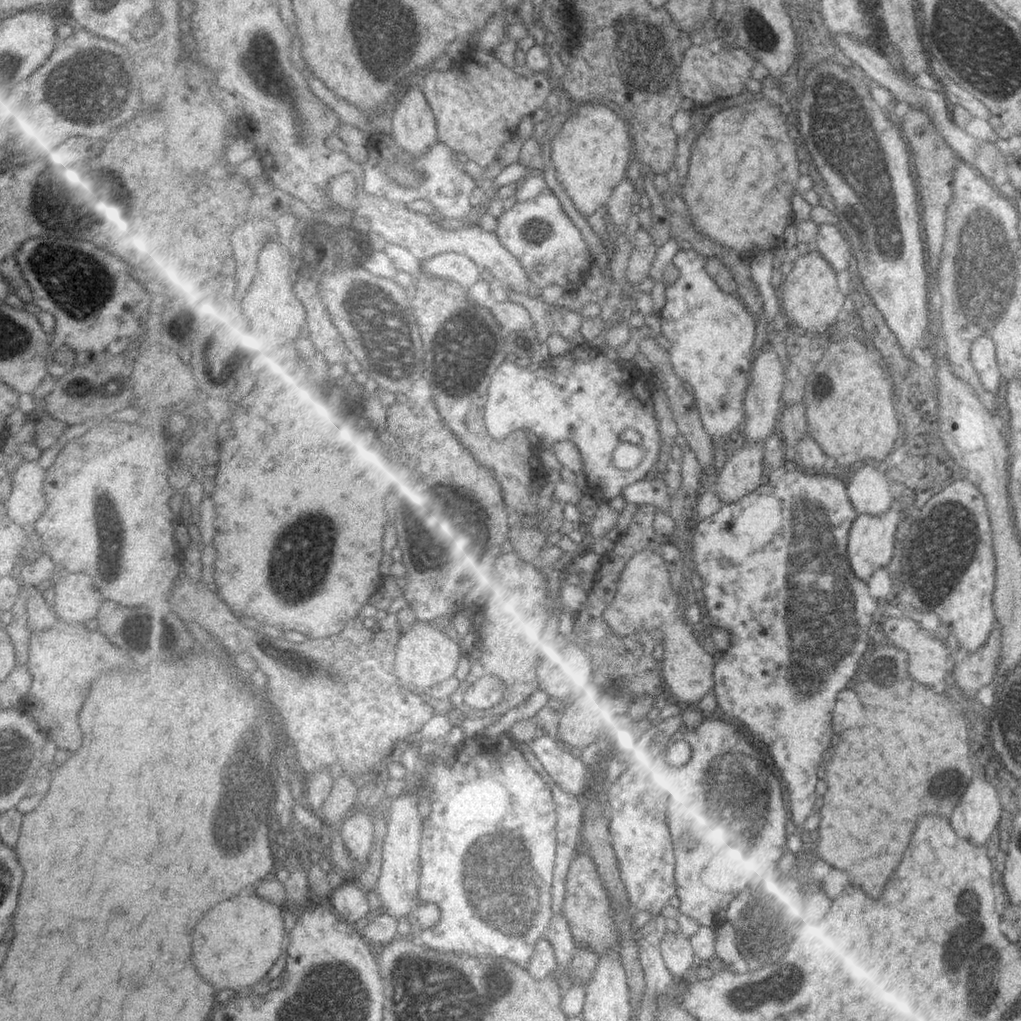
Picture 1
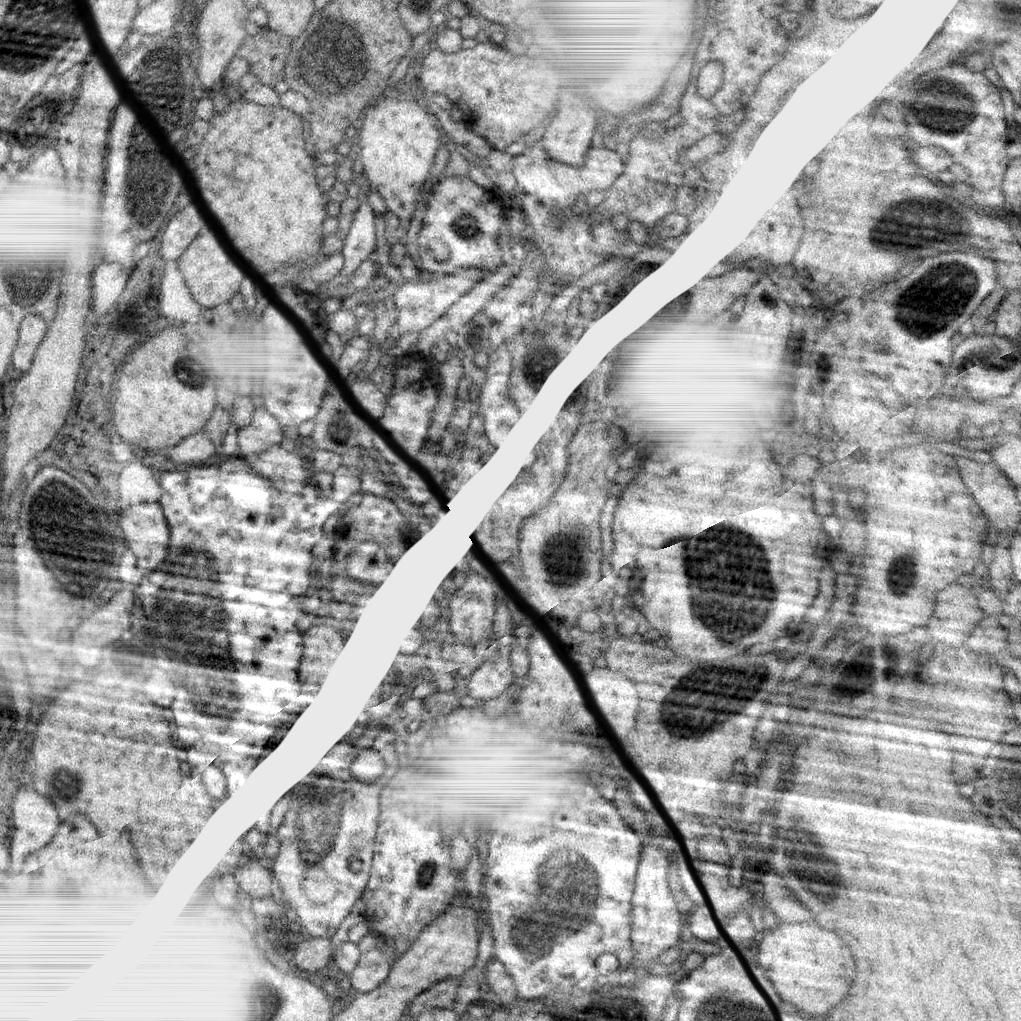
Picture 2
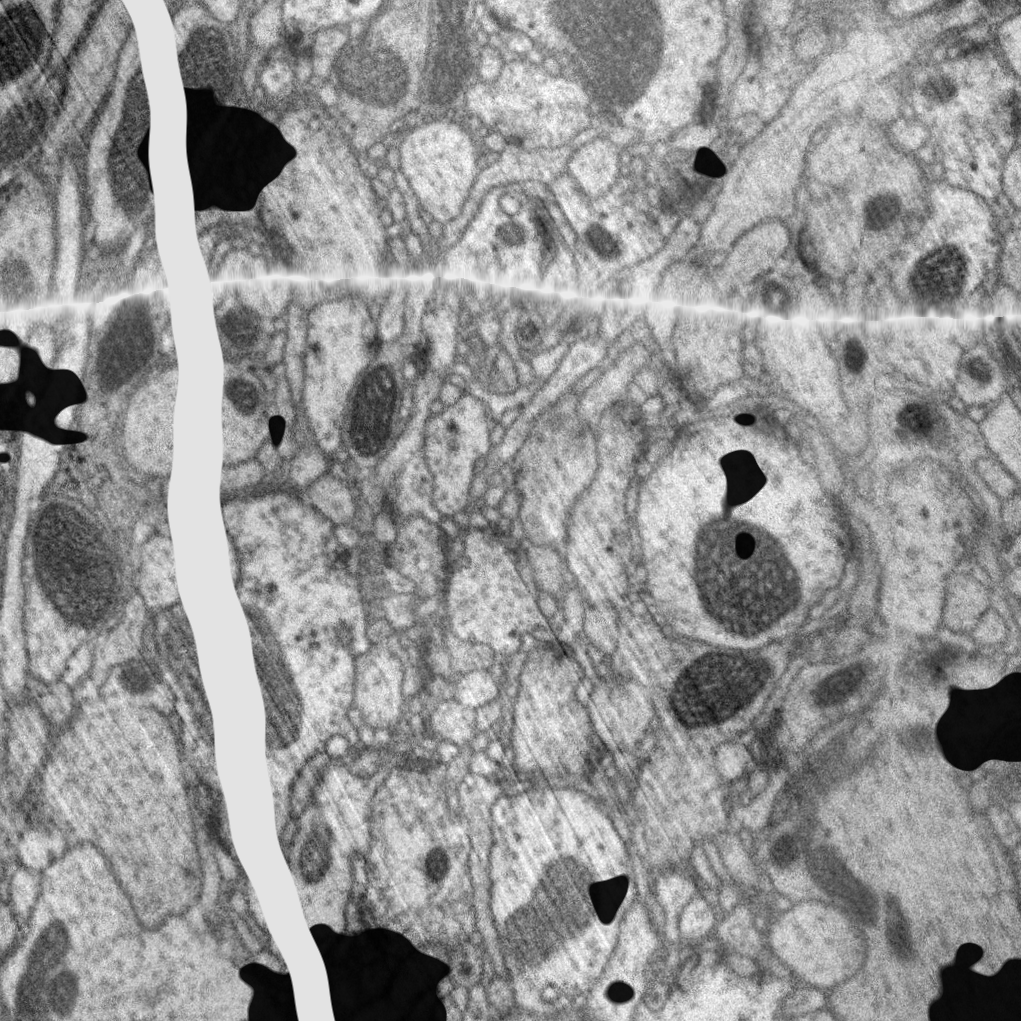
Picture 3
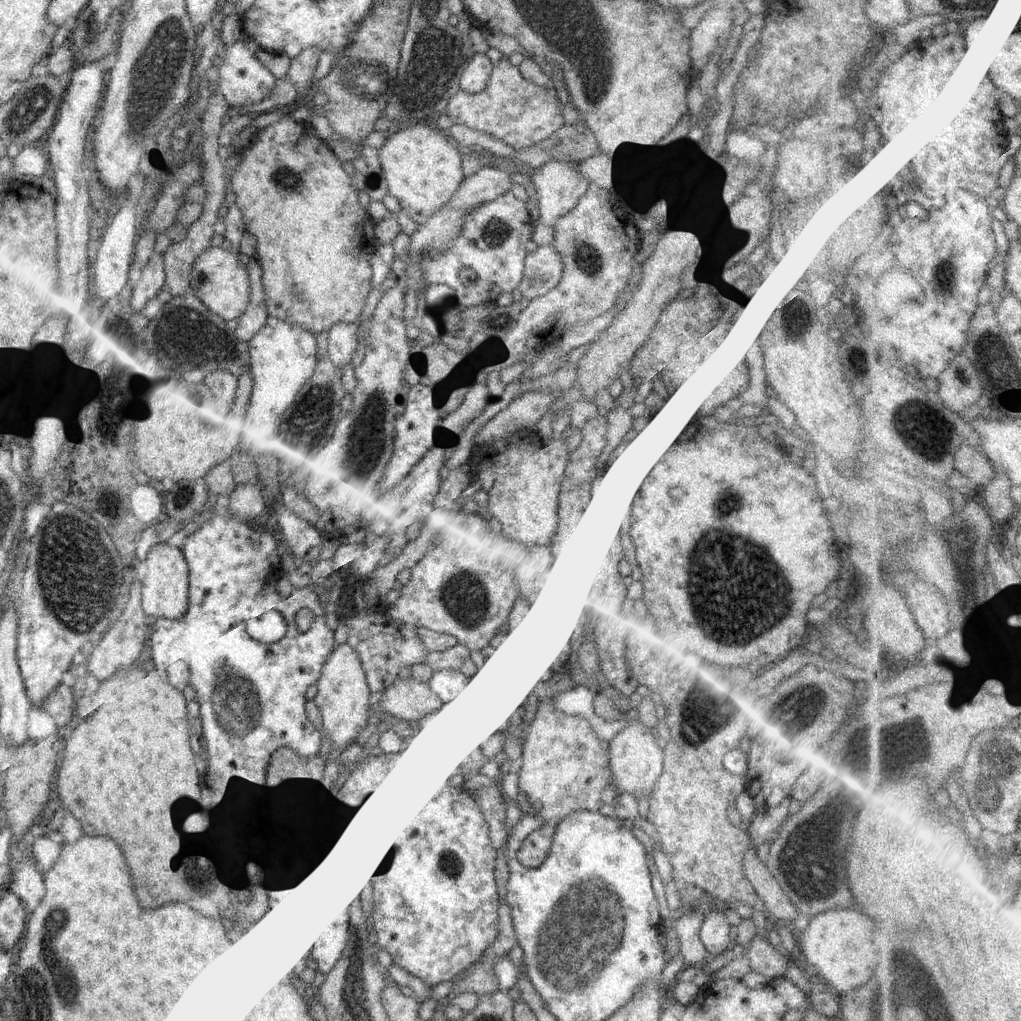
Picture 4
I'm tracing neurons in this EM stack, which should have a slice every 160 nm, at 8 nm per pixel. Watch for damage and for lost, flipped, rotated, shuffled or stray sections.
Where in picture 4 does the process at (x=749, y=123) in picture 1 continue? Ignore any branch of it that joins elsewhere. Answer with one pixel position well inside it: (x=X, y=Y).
(x=314, y=241)

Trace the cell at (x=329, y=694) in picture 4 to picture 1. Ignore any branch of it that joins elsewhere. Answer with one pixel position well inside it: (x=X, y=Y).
(x=642, y=598)

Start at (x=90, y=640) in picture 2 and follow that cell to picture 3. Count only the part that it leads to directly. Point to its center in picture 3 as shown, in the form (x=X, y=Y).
(x=125, y=643)

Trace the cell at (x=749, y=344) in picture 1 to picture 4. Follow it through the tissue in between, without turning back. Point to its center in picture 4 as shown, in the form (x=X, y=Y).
(x=283, y=356)

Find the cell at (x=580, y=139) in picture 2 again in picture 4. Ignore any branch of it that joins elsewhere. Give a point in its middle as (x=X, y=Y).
(x=559, y=185)

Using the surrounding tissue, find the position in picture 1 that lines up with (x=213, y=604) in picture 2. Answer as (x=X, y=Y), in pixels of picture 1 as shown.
(x=792, y=626)

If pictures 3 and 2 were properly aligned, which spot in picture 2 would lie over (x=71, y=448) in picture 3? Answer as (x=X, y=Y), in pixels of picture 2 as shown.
(x=67, y=428)

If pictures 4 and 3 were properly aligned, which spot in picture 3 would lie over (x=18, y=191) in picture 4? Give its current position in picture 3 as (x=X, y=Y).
(x=15, y=201)

